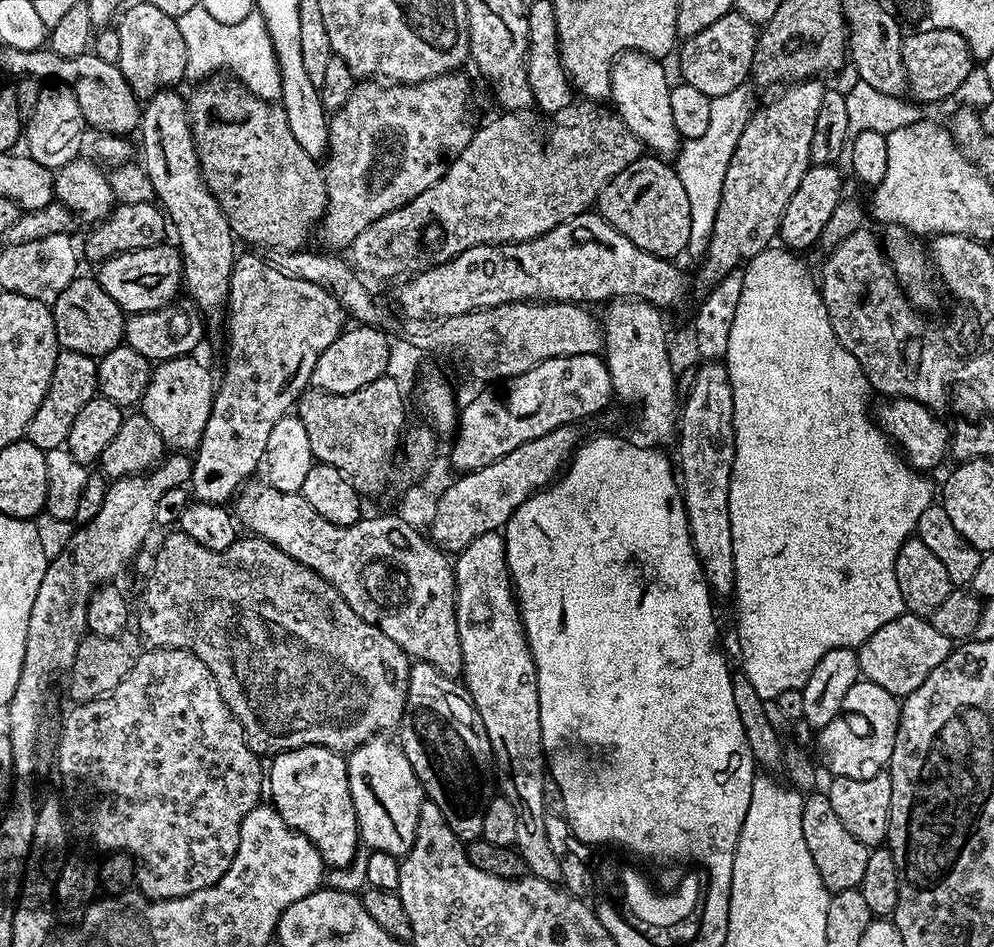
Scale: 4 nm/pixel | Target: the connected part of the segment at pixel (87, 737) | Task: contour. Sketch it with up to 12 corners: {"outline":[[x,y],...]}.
{"outline":[[149,647],[60,728],[75,835],[150,900],[217,884],[266,772]]}

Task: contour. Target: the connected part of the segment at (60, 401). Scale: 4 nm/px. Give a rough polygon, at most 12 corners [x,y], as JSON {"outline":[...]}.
{"outline":[[61,351],[26,436],[67,445],[98,394],[97,357]]}

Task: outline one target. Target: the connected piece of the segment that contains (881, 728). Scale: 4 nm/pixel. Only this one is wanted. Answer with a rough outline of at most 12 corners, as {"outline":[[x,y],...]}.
{"outline":[[863,678],[819,729],[833,777],[872,778],[892,758],[899,699]]}

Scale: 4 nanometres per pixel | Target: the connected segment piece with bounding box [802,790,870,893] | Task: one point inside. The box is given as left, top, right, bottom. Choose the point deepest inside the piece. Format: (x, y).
(841, 859)

